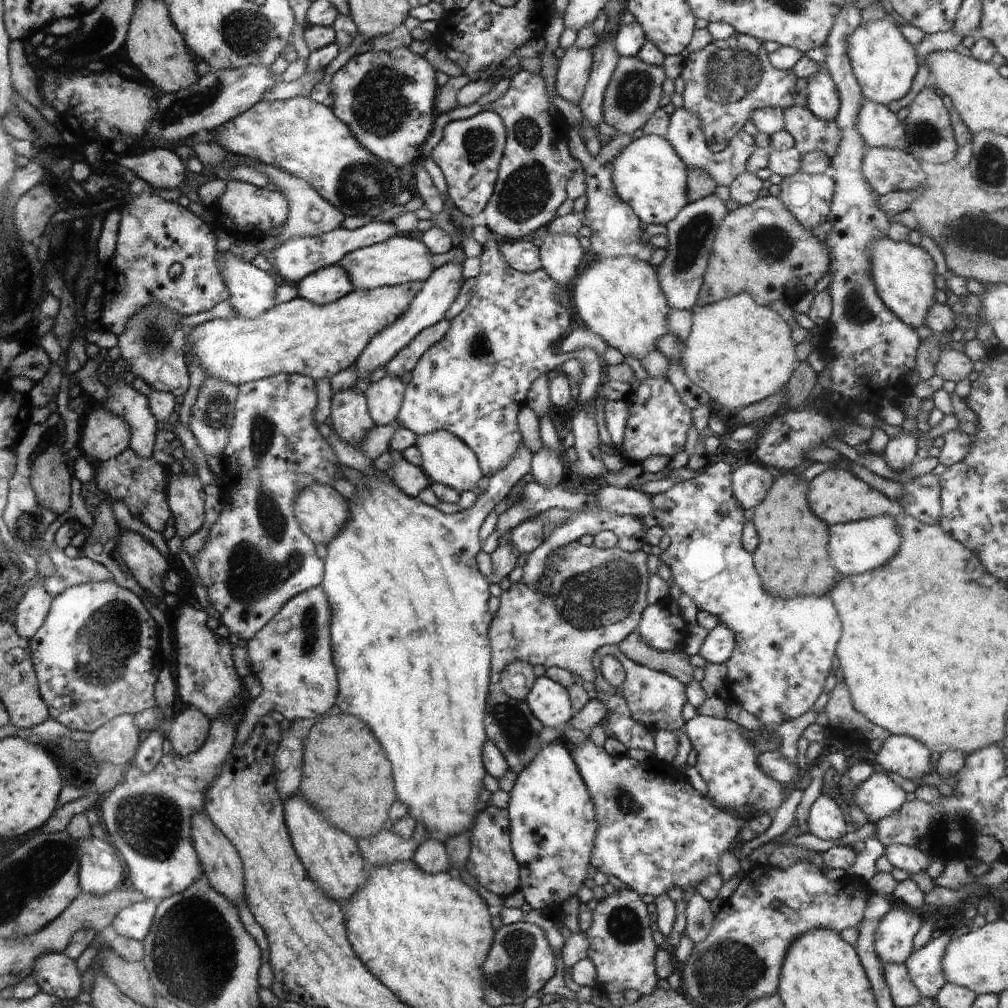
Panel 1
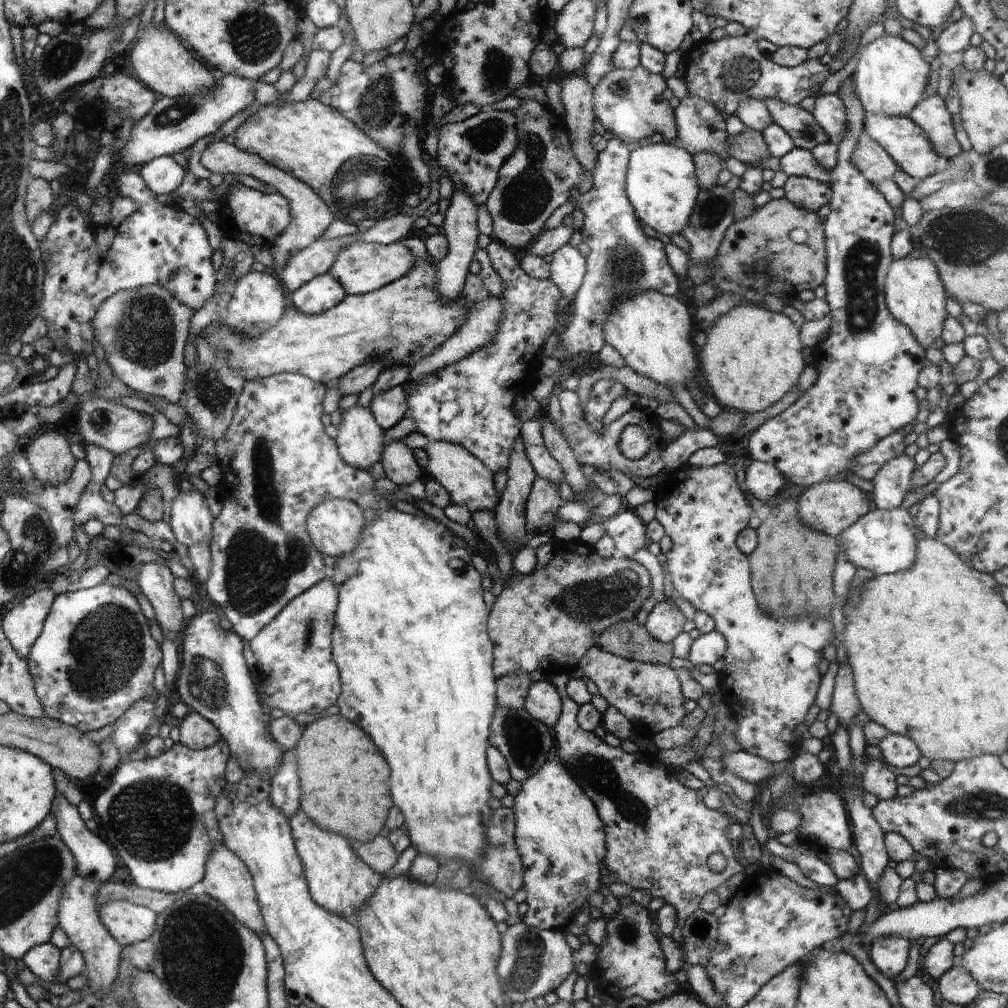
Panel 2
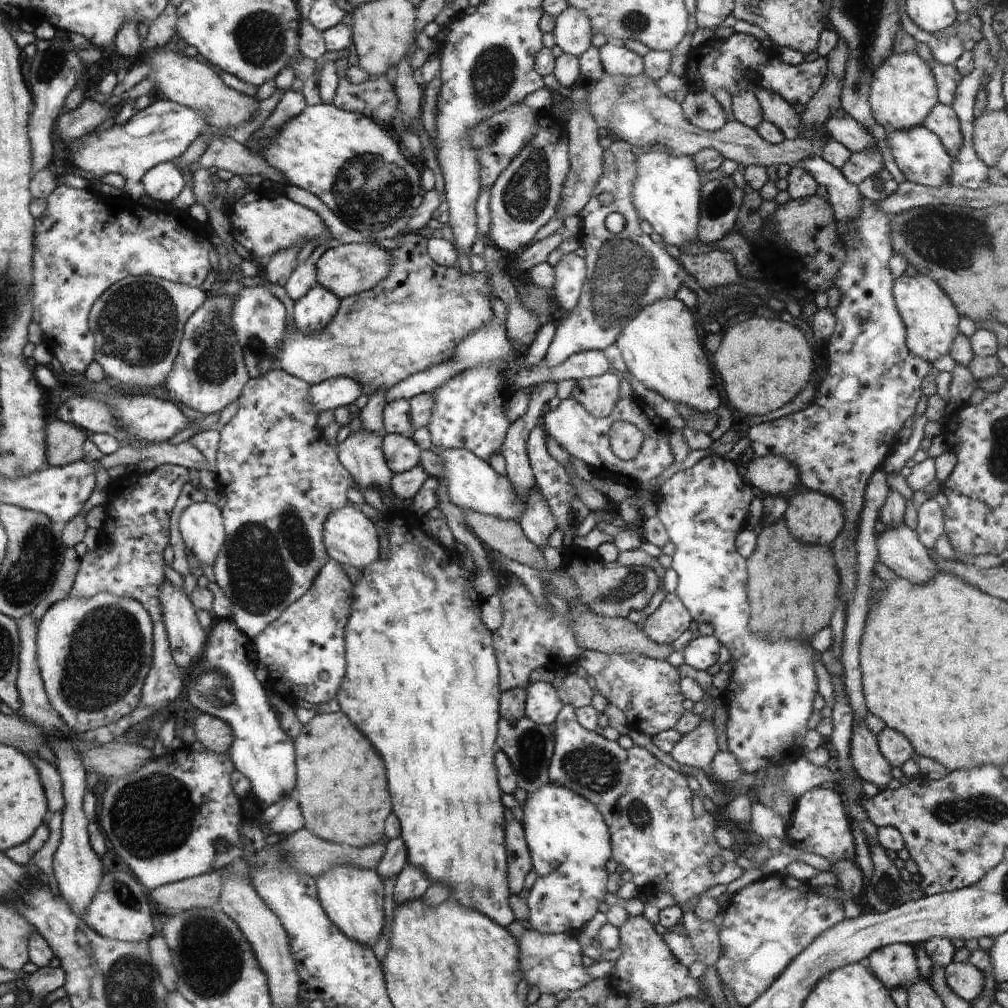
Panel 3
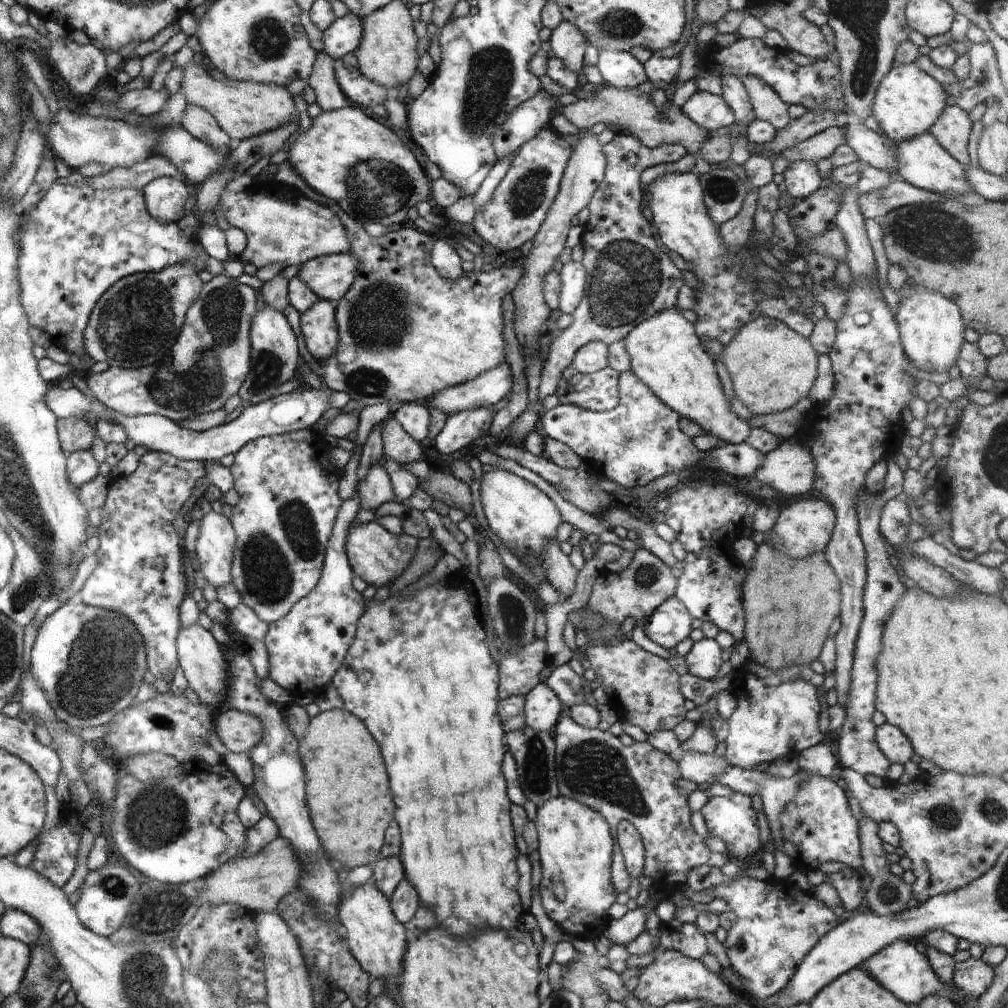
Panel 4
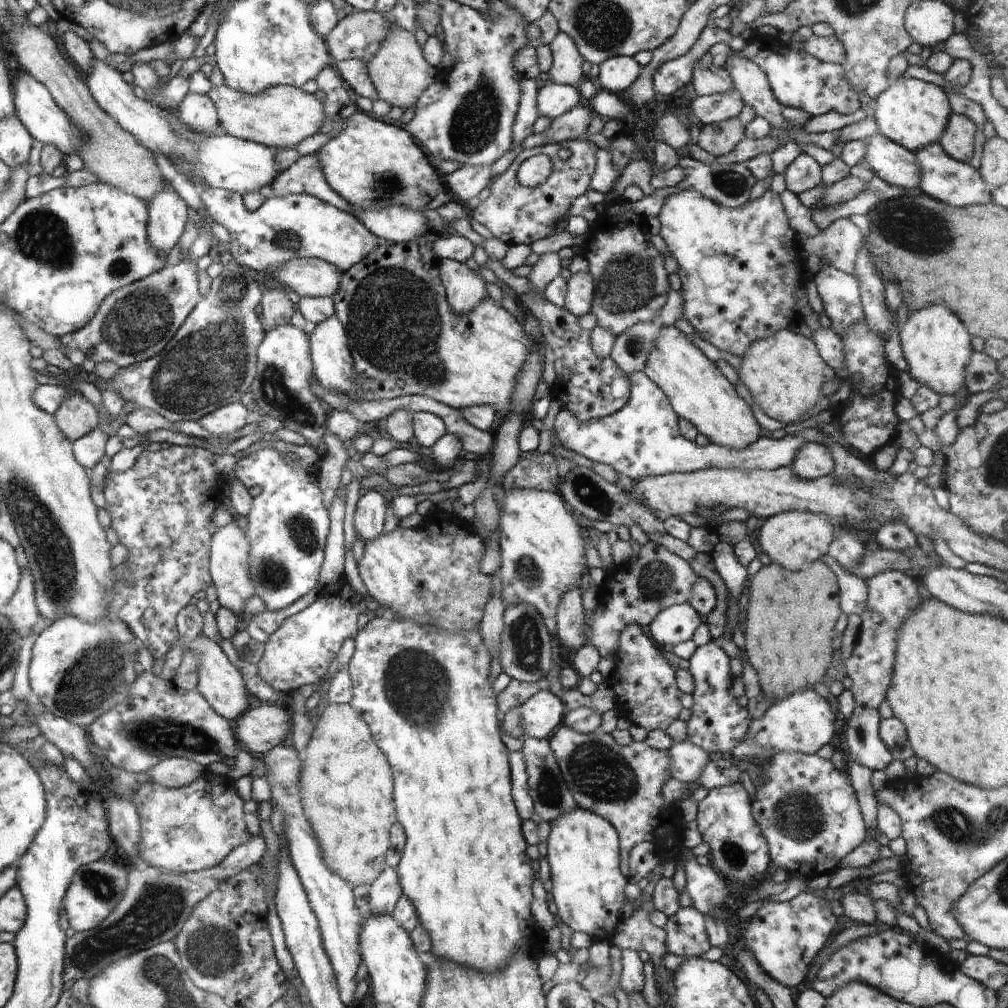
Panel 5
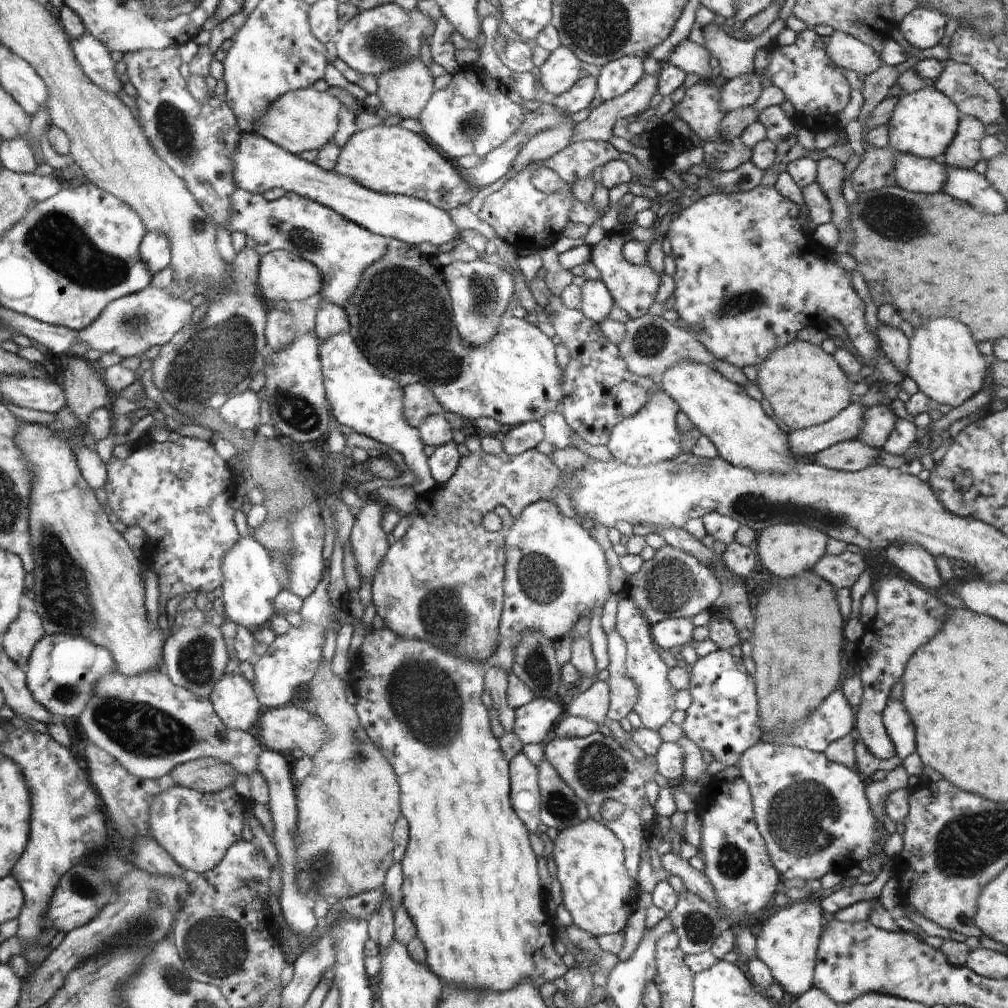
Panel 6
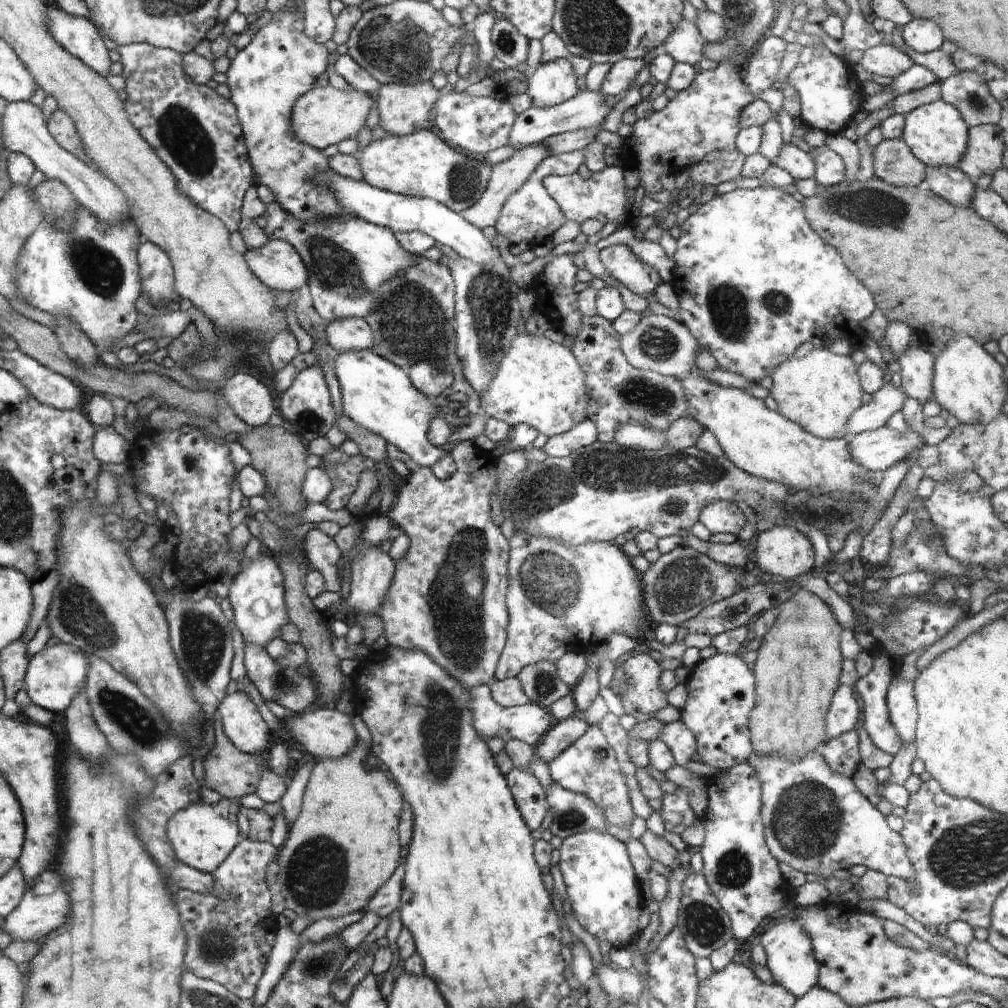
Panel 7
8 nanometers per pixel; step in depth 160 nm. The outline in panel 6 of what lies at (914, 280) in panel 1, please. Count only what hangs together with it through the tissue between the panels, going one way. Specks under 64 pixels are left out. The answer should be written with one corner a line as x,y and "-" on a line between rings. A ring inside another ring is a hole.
948,317
930,319
923,325
919,324
909,343
910,364
906,374
929,399
956,408
983,389
989,364
963,322

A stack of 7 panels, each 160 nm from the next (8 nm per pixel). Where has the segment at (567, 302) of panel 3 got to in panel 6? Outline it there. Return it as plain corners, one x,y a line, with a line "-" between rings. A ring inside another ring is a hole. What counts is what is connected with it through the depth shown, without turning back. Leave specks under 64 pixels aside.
600,280
587,281
582,287
582,308
587,319
601,323
616,306
614,297

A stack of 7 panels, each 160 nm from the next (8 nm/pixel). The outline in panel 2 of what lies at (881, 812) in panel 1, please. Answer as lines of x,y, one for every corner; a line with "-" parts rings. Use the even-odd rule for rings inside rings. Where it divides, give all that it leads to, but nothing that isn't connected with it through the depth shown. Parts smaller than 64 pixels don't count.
865,758
864,772
862,772
862,788
865,793
871,794
878,800
890,800
897,795
898,785
896,777
884,762
874,760
874,758

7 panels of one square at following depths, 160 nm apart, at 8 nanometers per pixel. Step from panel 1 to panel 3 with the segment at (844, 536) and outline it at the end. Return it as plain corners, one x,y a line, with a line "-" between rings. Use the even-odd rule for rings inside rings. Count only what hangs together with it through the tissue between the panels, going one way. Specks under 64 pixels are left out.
907,524
880,525
877,536
878,562
912,584
924,584
936,573
935,561

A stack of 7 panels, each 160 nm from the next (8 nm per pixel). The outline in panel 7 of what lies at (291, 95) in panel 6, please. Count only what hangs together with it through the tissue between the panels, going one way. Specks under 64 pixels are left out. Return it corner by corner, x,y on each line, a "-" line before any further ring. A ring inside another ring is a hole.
332,85
314,87
294,103
293,131
302,142
324,149
346,139
356,139
373,106
376,106
375,97
356,89
337,89

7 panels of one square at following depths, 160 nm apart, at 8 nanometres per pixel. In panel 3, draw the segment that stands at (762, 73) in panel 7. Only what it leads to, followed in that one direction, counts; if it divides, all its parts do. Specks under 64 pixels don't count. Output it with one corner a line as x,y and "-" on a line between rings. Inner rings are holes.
708,91
688,94
681,108
684,117
702,130
714,132
727,122
726,112

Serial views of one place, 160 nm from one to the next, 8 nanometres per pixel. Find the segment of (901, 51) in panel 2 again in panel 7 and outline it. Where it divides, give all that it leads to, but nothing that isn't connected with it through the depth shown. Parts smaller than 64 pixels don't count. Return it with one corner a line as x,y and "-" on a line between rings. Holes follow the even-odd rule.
943,99
922,105
907,113
902,138
918,160
928,168
956,167
967,151
969,126
958,109

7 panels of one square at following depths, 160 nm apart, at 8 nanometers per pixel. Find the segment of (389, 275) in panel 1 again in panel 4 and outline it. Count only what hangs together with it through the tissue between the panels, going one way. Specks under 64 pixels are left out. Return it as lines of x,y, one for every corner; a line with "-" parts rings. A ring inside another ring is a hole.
351,253
320,256
302,264
297,278
321,300
339,302
357,274
357,261

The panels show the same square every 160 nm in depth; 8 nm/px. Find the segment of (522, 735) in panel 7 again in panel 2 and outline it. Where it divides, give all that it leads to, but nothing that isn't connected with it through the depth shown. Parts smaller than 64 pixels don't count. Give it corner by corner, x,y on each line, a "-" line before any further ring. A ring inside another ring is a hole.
548,681
533,682
525,699
525,710
532,718
552,730
561,716
562,700

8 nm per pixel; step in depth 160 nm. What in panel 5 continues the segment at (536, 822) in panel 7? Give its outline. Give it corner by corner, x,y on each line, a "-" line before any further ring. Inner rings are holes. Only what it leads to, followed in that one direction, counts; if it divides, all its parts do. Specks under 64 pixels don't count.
510,752
511,796
521,820
531,820
535,807
528,790
528,774
522,752

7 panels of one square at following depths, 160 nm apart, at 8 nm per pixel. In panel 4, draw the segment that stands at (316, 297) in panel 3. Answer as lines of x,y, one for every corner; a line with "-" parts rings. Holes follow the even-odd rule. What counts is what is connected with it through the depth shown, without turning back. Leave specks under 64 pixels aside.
319,299
300,316
300,321
310,355
318,362
328,361
337,352
340,343
334,306
330,301

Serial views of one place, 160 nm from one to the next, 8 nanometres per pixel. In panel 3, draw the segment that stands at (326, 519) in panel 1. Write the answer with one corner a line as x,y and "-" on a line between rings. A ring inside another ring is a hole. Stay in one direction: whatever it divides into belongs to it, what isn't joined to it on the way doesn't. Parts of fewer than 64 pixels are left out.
352,503
330,512
329,519
324,527
325,548
329,559
334,559
344,566
353,566
356,569
369,568
379,560
379,536
373,521
356,509

